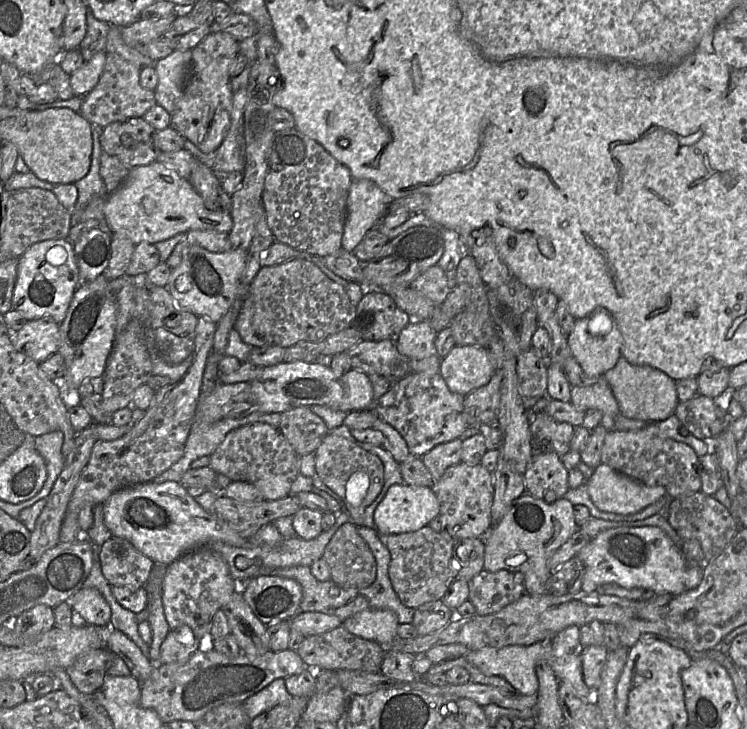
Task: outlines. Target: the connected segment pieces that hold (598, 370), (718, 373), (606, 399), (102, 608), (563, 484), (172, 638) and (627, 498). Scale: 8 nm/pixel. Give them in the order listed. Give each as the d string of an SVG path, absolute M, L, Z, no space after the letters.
M600 312L593 316L575 319L573 329L567 334L567 345L572 355L588 377L603 377L621 358L622 334L610 314Z
M711 360L697 376L698 393L715 400L725 400L729 393L730 369L719 361Z
M602 378L590 386L574 386L570 402L579 410L599 410L603 417L601 423L607 431L614 429L614 421L619 413L618 403L607 381Z
M82 587L72 596L69 604L84 625L96 628L109 625L111 609L97 589Z
M555 452L534 455L525 472L526 492L546 503L553 503L569 490L568 470Z
M187 626L170 630L160 647L157 664L184 664L199 650L200 641Z
M602 463L584 484L600 511L621 515L637 513L667 496L664 487L647 486Z

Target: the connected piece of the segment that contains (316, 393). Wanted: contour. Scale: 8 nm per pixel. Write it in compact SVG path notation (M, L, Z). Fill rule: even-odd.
M294 361L267 366L262 374L251 381L250 384L255 399L254 410L263 413L282 413L299 406L311 405L324 405L331 409L349 413L368 409L374 403L373 388L367 373L351 368L343 376L337 377L327 365L317 362Z

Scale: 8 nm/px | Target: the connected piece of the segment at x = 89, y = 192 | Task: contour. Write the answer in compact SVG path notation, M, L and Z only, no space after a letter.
M93 131L93 151L91 155L91 164L88 173L76 181L74 185L78 190L78 198L75 204L76 208L84 208L94 197L107 197L105 184L100 176L100 156L102 152L100 144L100 134Z

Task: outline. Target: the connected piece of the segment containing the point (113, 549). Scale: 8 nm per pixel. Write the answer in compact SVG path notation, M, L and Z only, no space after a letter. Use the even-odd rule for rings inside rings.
M113 535L99 547L99 561L108 583L126 588L144 588L154 565L128 540Z

